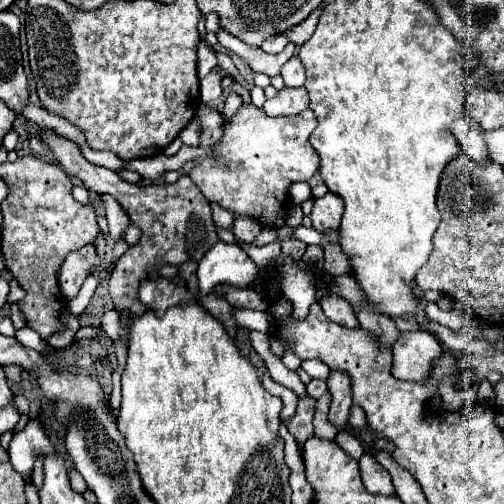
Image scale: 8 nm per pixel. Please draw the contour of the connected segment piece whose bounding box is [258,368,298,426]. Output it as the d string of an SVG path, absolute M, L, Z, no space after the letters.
M258 368L258 373L265 390L283 401L283 409L280 416L281 421L287 426L295 413L298 396L293 391L290 391L290 389L275 383L266 369Z

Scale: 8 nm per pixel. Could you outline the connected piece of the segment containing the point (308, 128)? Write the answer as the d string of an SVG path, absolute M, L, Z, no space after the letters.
M243 103L231 117L223 117L223 137L215 143L211 157L197 157L189 177L201 193L233 215L259 221L261 227L277 229L281 211L287 207L287 191L291 183L309 181L319 169L319 157L309 143L309 135L317 127L311 109L291 117L271 117L253 103Z

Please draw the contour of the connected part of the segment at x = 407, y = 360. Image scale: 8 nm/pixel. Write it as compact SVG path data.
M417 329L401 333L391 351L395 377L423 381L433 357L439 357L439 353L443 353L443 345L433 333Z

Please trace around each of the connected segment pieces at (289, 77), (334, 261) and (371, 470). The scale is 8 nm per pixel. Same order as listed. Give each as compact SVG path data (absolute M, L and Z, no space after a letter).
M293 55L283 67L281 67L281 77L285 79L287 87L301 87L305 83L305 67L299 61L297 55Z
M325 249L325 271L329 275L347 275L351 271L351 261L341 249Z
M365 453L359 459L359 469L361 469L363 485L365 485L365 489L369 493L383 495L383 497L393 497L395 495L395 487L393 487L391 475L369 453Z

